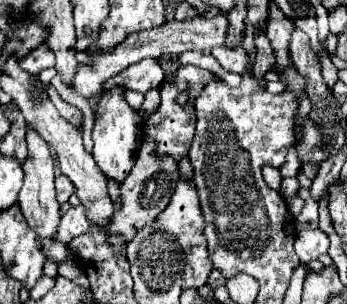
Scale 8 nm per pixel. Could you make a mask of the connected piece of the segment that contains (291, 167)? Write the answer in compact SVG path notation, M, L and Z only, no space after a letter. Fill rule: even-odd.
M292 145L292 147L288 149L286 161L284 161L284 165L280 167L280 171L282 171L282 175L284 175L284 177L294 177L294 175L300 171L300 167L302 167L302 163L298 161L298 153L296 153L296 147Z

